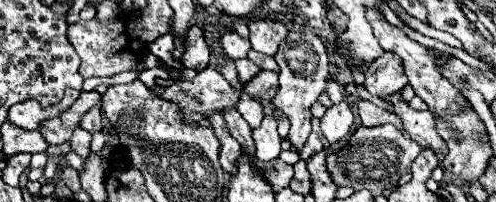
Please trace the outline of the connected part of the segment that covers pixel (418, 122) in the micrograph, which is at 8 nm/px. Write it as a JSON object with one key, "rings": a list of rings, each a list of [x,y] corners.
{"rings":[[[395,93],[385,99],[393,105],[393,113],[401,117],[403,121],[403,133],[417,141],[421,147],[433,149],[437,155],[447,153],[447,143],[437,135],[435,131],[435,117],[431,111],[415,111],[403,101],[401,93]]]}

